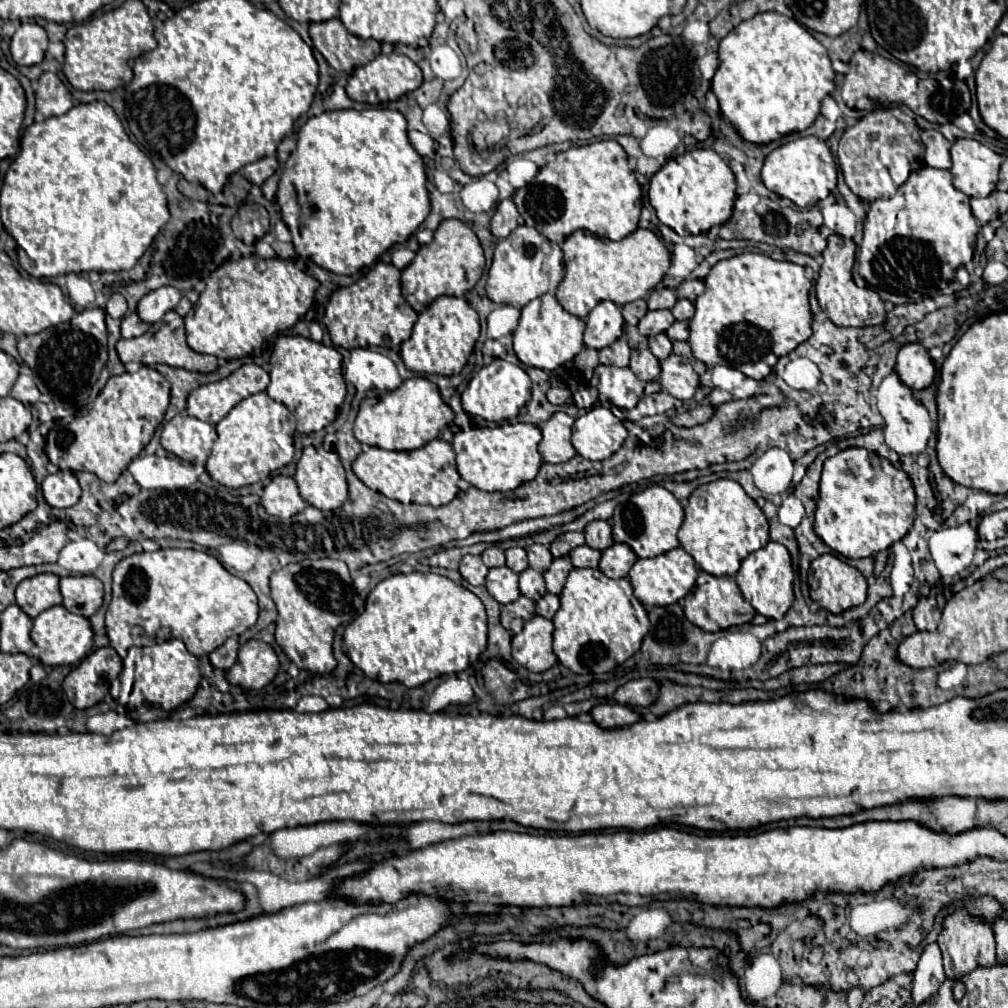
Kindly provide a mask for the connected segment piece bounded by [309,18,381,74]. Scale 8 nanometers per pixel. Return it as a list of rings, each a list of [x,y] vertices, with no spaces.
[[[339,18],[311,24],[309,34],[313,46],[325,56],[325,60],[339,72],[351,74],[357,66],[371,62],[379,52],[377,40],[361,40],[345,30]]]

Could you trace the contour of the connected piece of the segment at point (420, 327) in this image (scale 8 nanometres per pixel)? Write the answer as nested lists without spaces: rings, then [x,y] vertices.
[[[441,296],[419,314],[411,338],[401,344],[401,358],[405,366],[413,372],[455,376],[467,364],[477,338],[479,338],[479,316],[469,306],[469,302],[465,298]]]

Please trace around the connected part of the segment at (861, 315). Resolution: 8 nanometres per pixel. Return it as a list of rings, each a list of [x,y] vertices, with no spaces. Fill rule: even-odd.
[[[837,234],[827,238],[827,246],[822,252],[823,262],[819,280],[815,282],[815,292],[819,306],[827,314],[827,318],[835,326],[875,326],[885,320],[885,308],[878,292],[873,288],[859,288],[851,278],[851,270],[855,264],[855,242],[845,240]]]

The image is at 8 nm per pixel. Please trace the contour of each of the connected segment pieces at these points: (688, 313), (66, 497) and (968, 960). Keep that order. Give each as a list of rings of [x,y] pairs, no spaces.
[[[677,300],[677,304],[673,306],[671,312],[673,312],[675,320],[689,320],[693,316],[695,308],[693,308],[693,304],[689,300]]]
[[[63,470],[55,474],[47,474],[41,484],[41,492],[47,504],[53,508],[73,506],[81,496],[81,488],[73,472],[63,472]]]
[[[957,908],[943,918],[943,930],[937,938],[937,944],[943,952],[943,966],[949,978],[965,976],[977,966],[993,966],[995,962],[995,936],[991,926],[981,916],[969,914],[965,908]]]

